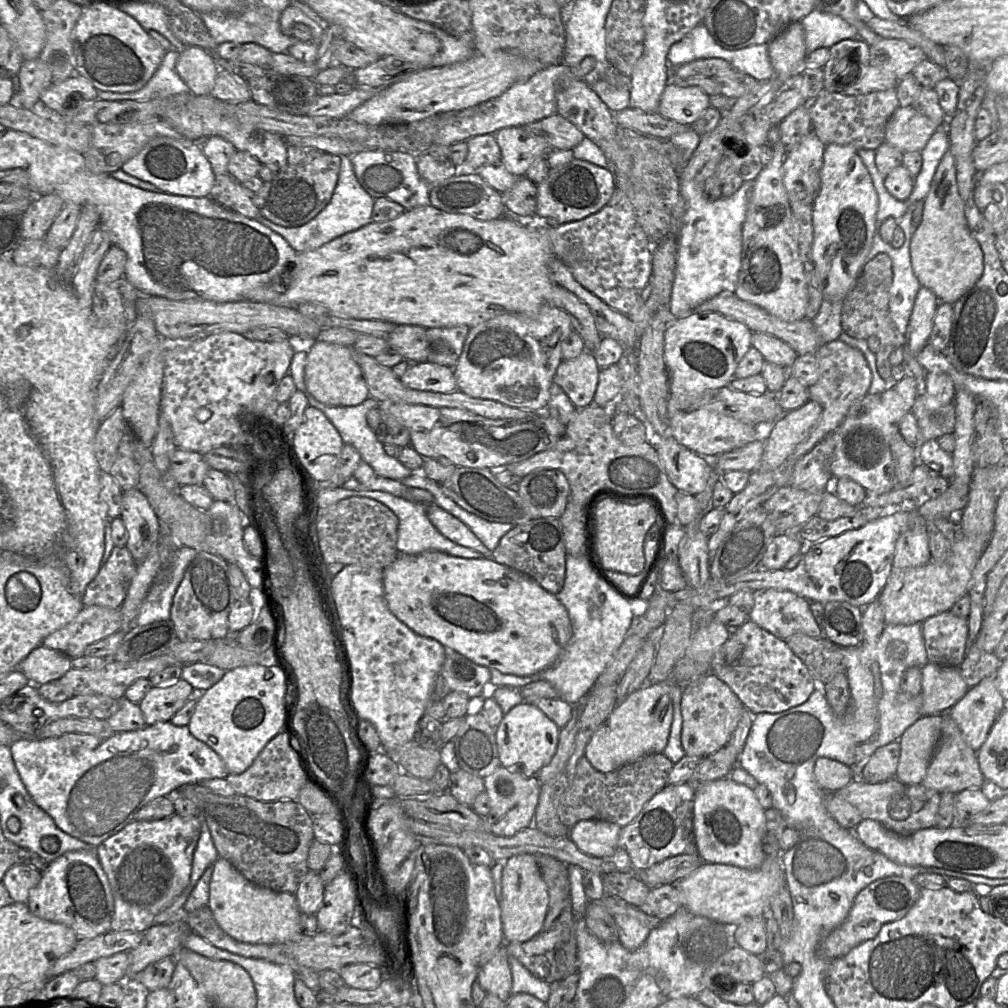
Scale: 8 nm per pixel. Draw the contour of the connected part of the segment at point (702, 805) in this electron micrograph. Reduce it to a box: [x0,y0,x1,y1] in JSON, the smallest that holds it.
[693,777,765,869]

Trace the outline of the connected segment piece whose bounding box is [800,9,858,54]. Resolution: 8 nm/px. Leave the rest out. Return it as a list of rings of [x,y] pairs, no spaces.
[[[814,9],[800,20],[805,31],[807,54],[817,48],[830,48],[843,39],[858,38],[857,30],[840,16]]]

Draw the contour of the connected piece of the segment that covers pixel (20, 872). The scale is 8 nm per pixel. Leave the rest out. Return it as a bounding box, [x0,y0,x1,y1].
[2,864,42,904]

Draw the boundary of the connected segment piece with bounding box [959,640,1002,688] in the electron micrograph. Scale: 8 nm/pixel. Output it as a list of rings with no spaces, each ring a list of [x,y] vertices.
[[[974,640],[959,668],[965,683],[972,688],[986,678],[994,677],[1001,662],[994,652],[983,651]]]

